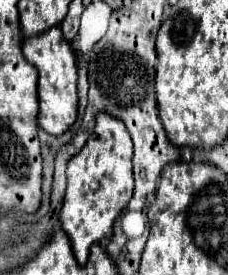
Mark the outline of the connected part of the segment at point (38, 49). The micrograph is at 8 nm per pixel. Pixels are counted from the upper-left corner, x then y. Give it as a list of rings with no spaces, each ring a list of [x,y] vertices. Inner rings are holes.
[[[58,26],[42,32],[38,36],[26,38],[22,44],[22,52],[30,64],[34,64],[40,72],[38,80],[38,98],[40,98],[40,112],[38,112],[38,126],[48,134],[60,136],[64,134],[78,116],[78,68],[76,68],[76,54],[72,52],[68,40],[62,36]]]

